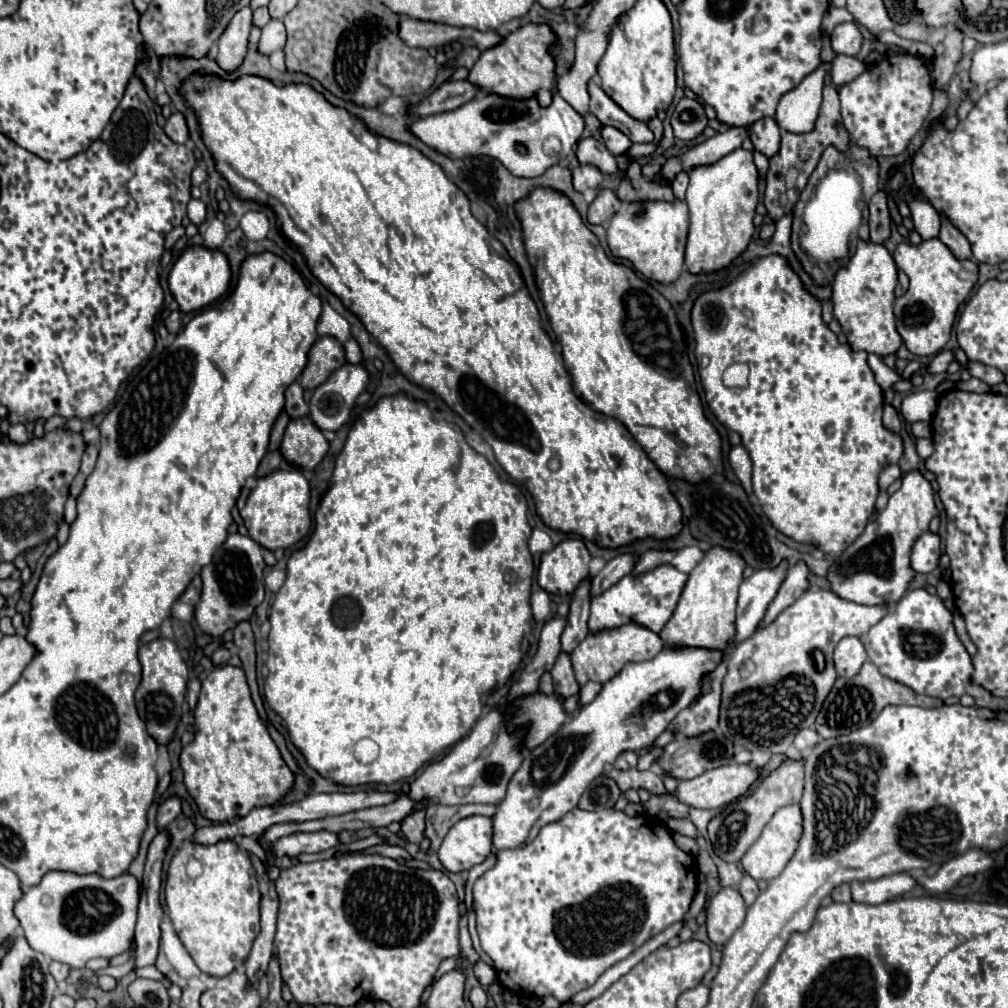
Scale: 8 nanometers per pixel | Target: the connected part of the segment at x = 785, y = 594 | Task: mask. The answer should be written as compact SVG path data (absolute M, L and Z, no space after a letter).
M798 562L796 566L788 568L786 578L784 578L784 582L782 582L776 598L772 600L772 604L768 606L768 610L764 614L764 620L762 620L764 626L772 624L776 620L776 616L784 608L788 608L792 602L796 602L796 598L800 598L800 594L806 592L806 588L808 588L808 574L810 572L808 572L808 568L806 568L804 562Z

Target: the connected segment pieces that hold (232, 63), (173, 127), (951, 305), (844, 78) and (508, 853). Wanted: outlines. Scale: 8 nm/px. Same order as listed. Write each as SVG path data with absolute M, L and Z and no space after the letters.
M246 6L244 10L240 10L240 14L236 14L236 18L232 18L228 30L220 38L216 62L224 72L234 72L242 66L250 28L252 28L252 10Z
M174 112L174 114L166 120L164 132L166 132L174 142L184 144L184 142L188 140L188 126L186 126L184 114L182 114L182 112Z
M938 238L924 240L920 246L900 244L894 252L894 260L896 266L904 270L906 276L910 278L906 294L896 298L894 302L898 334L902 336L906 348L912 354L916 356L938 354L950 338L958 306L966 300L978 278L978 264L972 260L958 262Z
M838 54L838 56L832 60L832 82L834 82L836 86L844 86L844 84L852 82L854 78L858 78L864 70L866 70L866 66L864 66L864 62L860 62L858 58Z
M580 808L570 810L564 818L544 826L538 834L538 838L522 848L514 850L502 850L496 852L498 862L492 870L482 874L476 884L474 884L474 908L476 908L476 920L478 920L478 936L480 936L480 948L482 952L494 962L498 980L504 990L514 992L516 996L526 996L526 998L544 998L544 996L554 996L558 1002L570 1000L574 994L590 988L610 966L616 962L624 960L630 956L636 948L640 948L646 940L668 928L670 924L682 920L686 914L692 896L696 892L696 878L698 878L698 866L696 860L682 852L674 840L670 830L662 820L656 820L652 816L626 816L624 812L618 810L602 810L602 812L586 812Z

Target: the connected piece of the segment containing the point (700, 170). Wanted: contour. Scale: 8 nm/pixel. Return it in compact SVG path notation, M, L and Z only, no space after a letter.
M738 148L716 164L698 166L690 172L686 192L690 232L686 244L686 268L690 274L708 274L726 268L750 244L754 234L754 210L758 204L758 170L752 152Z

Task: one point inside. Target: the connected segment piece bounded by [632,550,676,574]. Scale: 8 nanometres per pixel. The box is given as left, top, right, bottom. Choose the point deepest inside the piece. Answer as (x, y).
(649, 561)

